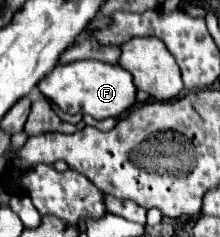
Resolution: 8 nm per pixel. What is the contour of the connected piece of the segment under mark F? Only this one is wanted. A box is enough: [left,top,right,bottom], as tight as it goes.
[37,60,135,120]

